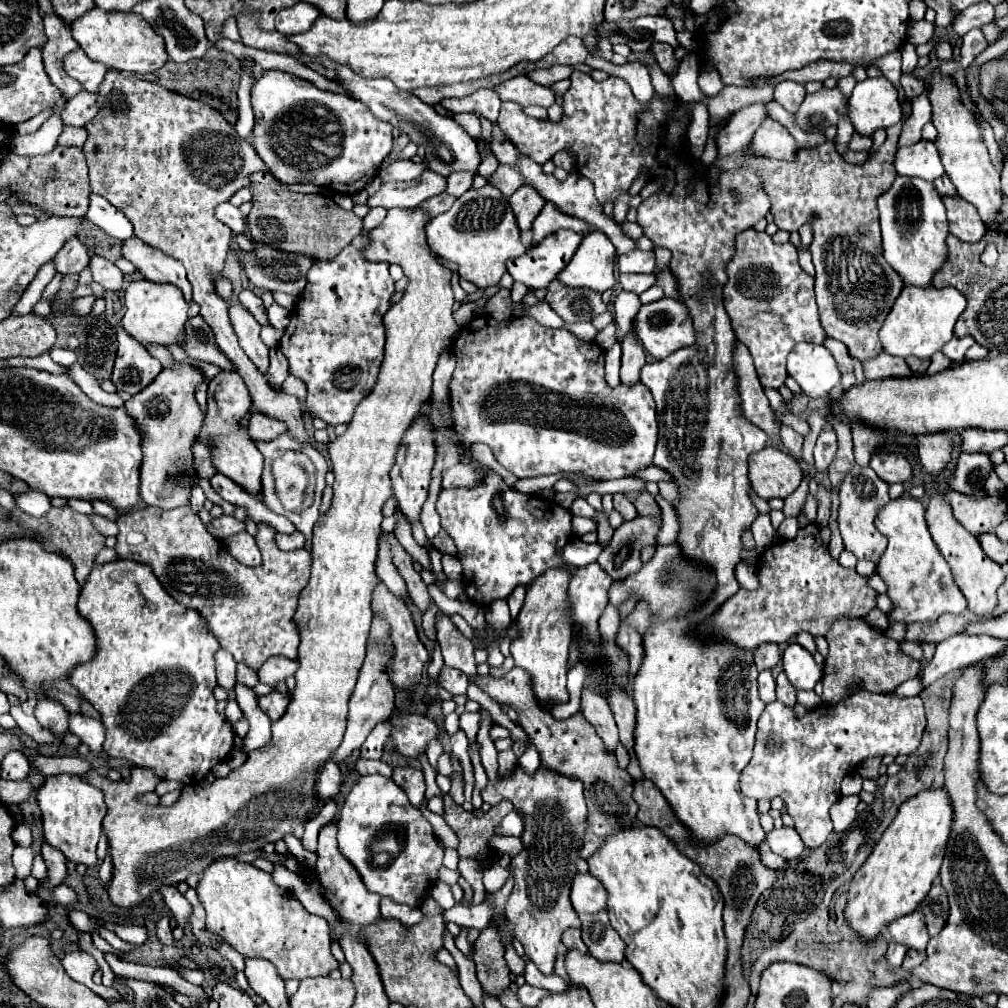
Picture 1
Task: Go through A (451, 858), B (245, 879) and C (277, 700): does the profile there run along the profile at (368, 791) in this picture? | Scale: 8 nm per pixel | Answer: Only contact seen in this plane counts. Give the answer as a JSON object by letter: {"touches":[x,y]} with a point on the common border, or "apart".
{"A":{"touches":[442,857]},"B":"apart","C":"apart"}

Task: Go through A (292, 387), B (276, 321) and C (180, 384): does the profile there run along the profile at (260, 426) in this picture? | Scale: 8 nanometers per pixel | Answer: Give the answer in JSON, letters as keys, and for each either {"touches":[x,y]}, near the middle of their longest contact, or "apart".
{"A":"apart","B":"apart","C":"apart"}

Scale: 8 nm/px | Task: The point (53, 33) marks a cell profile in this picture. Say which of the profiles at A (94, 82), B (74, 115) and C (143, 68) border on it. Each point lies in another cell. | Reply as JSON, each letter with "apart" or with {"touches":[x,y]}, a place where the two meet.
{"A":{"touches":[69,74]},"B":{"touches":[75,95]},"C":{"touches":[74,38]}}

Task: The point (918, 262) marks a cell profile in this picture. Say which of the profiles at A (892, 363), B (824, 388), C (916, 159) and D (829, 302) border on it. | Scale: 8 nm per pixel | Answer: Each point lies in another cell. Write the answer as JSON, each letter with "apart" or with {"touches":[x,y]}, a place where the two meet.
{"A":"apart","B":"apart","C":{"touches":[916,177]},"D":{"touches":[880,234]}}

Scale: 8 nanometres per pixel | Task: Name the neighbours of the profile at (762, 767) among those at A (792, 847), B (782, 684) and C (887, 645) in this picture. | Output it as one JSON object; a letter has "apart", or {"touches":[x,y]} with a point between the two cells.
{"A":{"touches":[800,837]},"B":{"touches":[784,704]},"C":{"touches":[871,691]}}

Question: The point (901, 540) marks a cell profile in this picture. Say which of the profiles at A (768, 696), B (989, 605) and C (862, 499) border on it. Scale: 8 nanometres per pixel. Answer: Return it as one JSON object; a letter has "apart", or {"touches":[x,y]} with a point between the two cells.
{"A":"apart","B":{"touches":[945,560]},"C":{"touches":[880,532]}}

